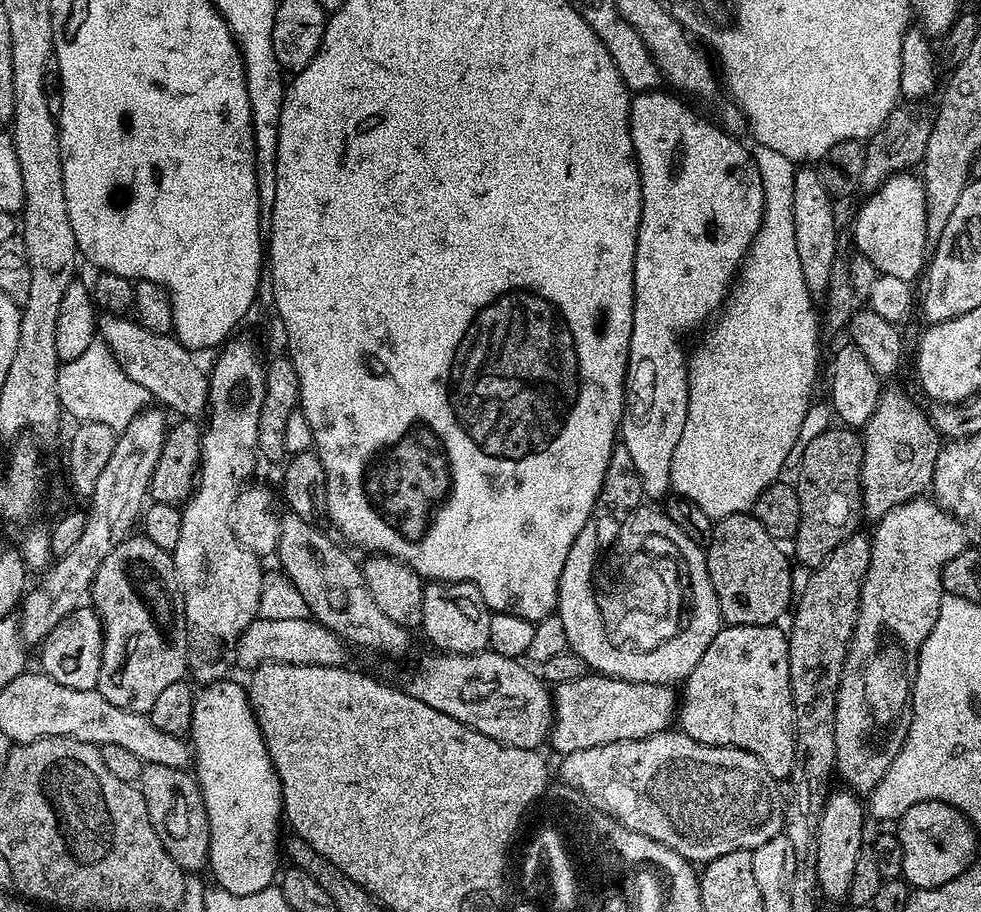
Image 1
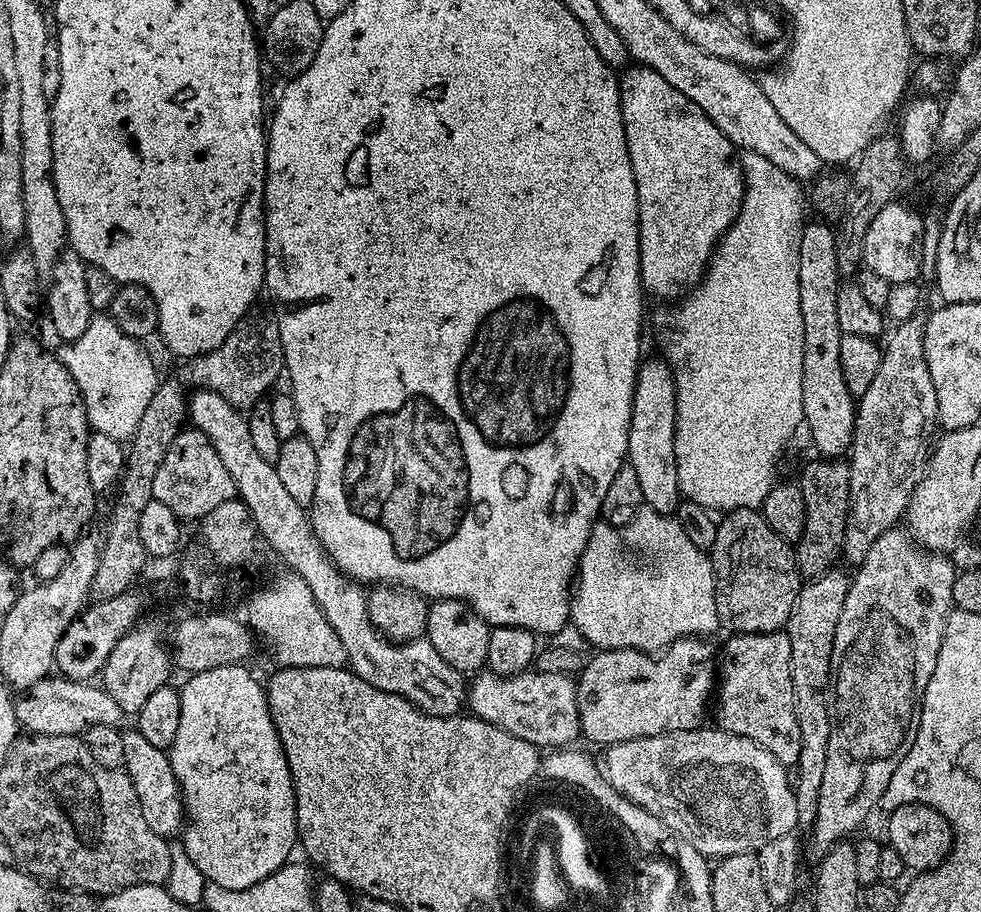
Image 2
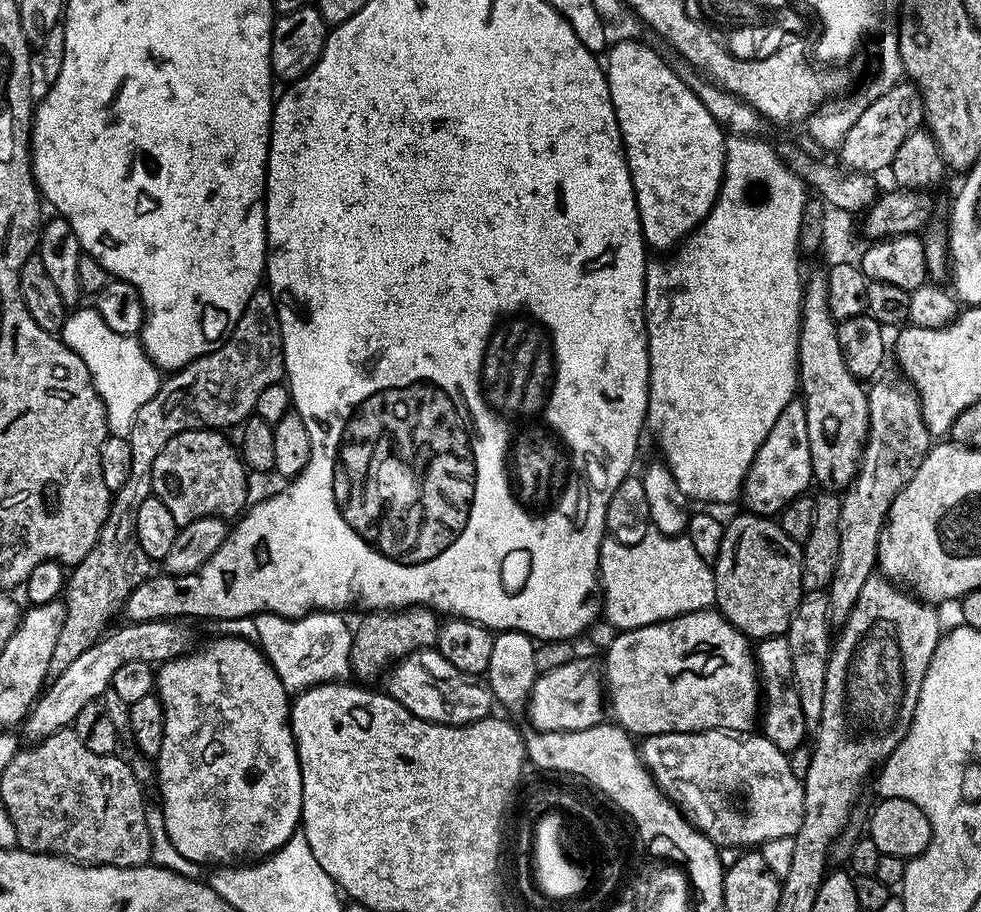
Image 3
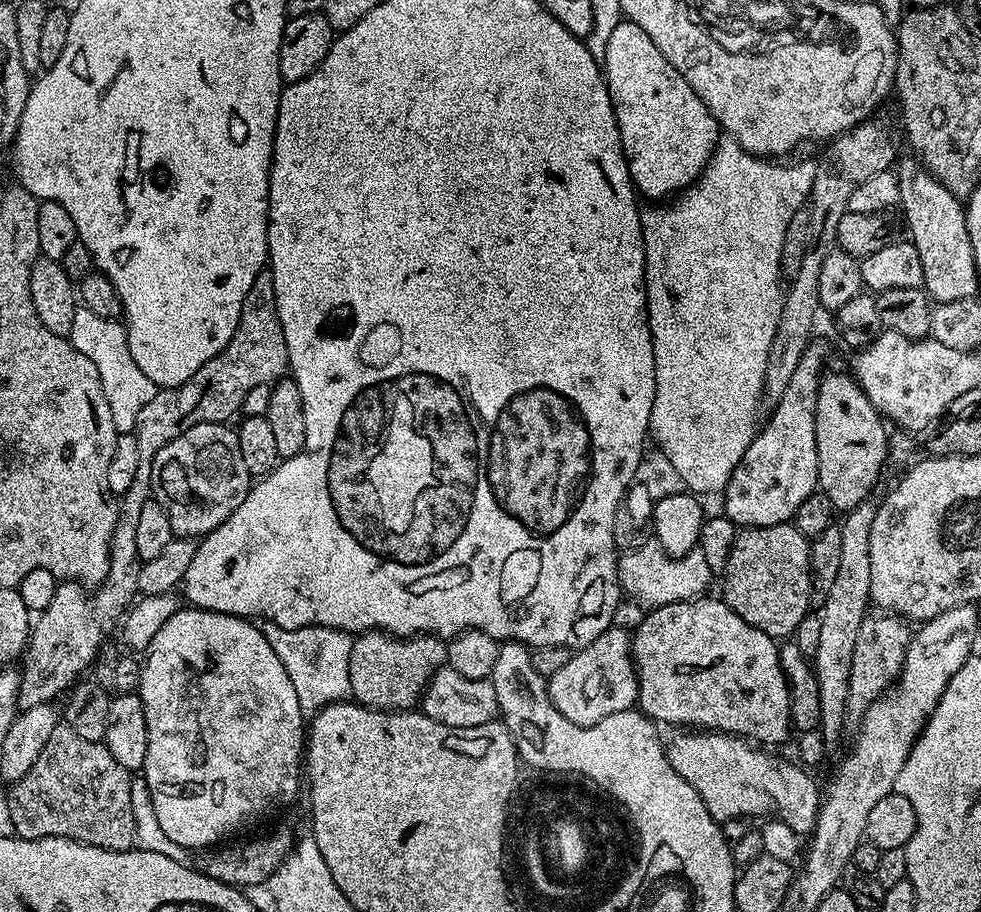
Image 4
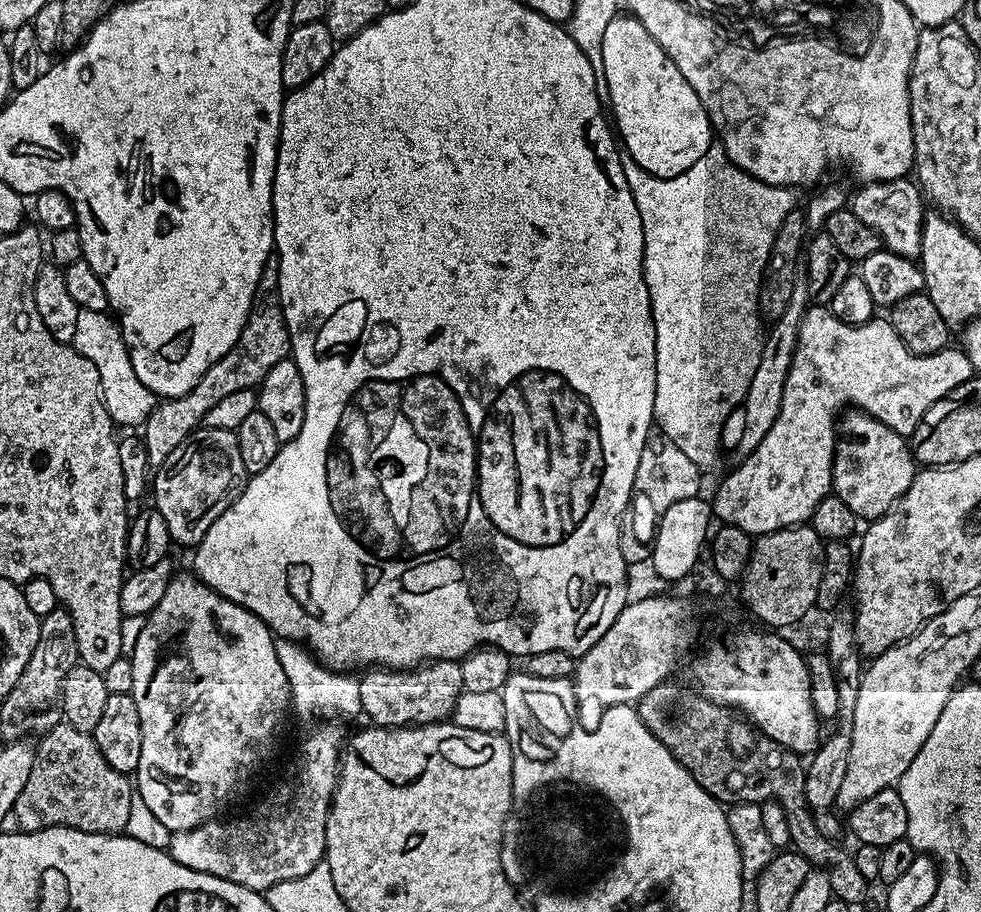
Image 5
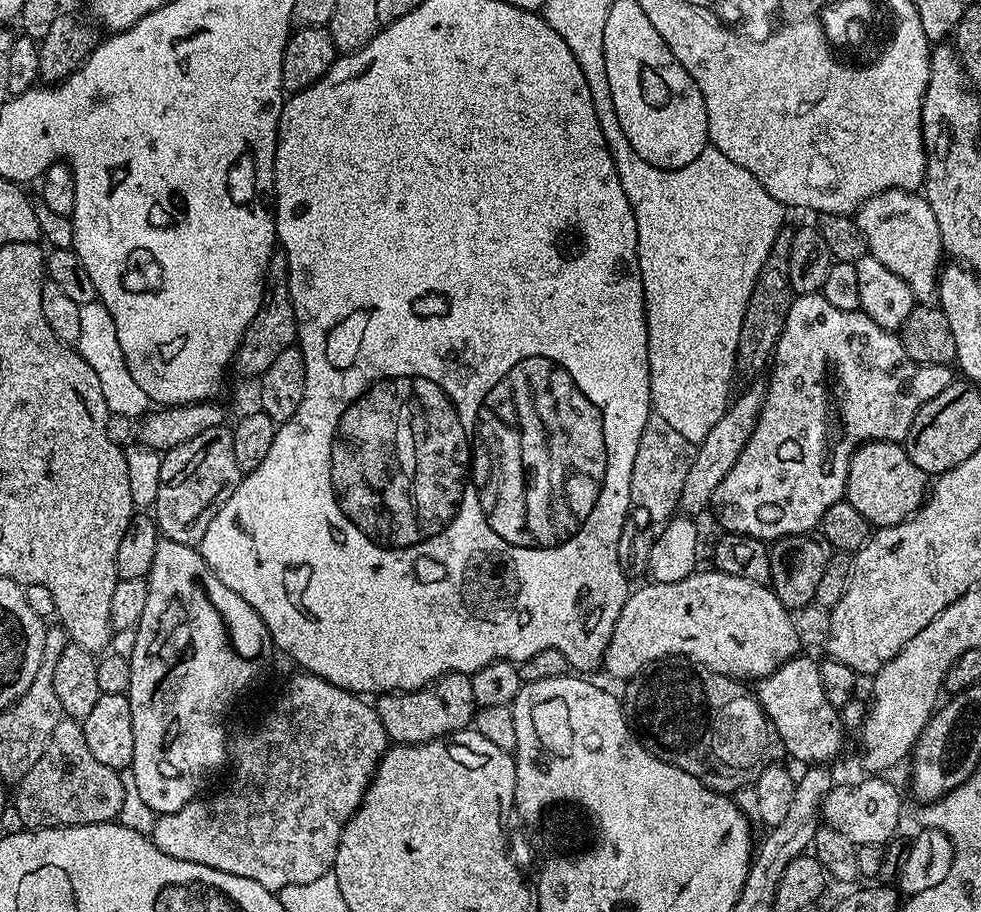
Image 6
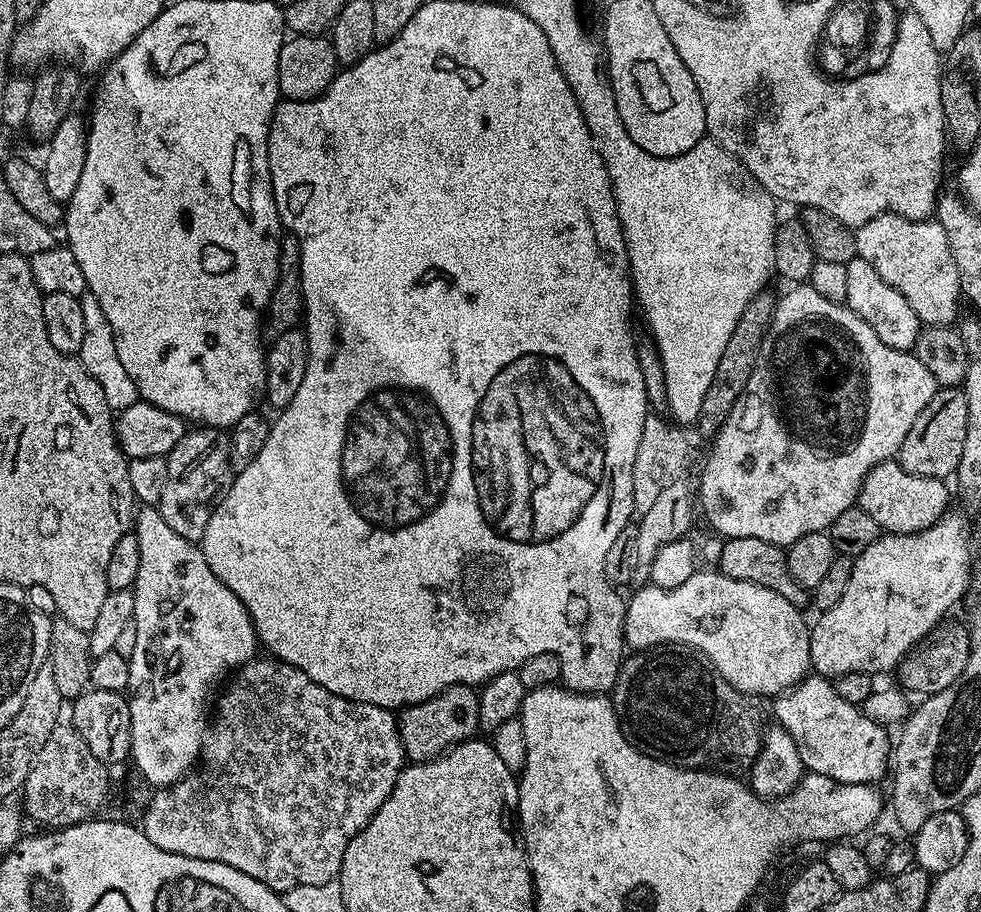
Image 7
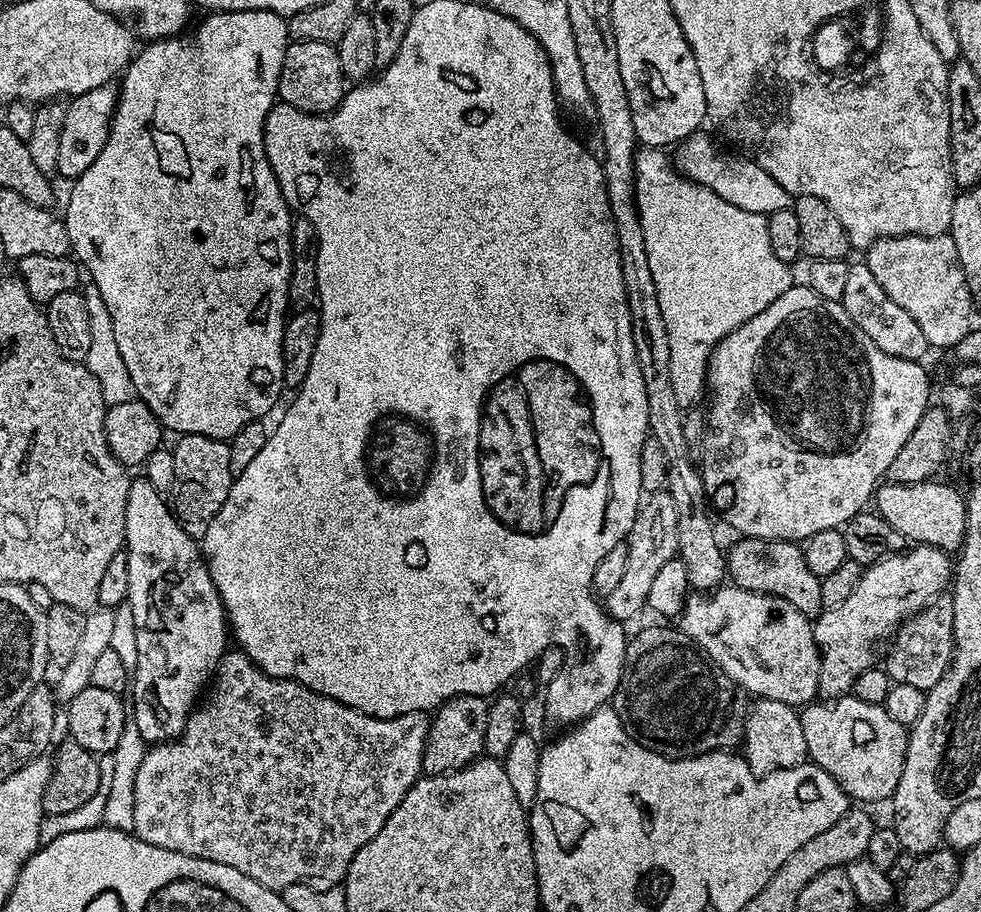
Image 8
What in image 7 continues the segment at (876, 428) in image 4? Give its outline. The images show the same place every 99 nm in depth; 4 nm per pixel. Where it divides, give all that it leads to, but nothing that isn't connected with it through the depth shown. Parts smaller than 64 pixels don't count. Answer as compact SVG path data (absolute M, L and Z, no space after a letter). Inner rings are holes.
M895 459L874 466L866 474L860 487L858 507L885 533L897 536L909 536L915 532L934 526L949 511L948 488L944 480L938 478L922 478L918 474L910 474Z

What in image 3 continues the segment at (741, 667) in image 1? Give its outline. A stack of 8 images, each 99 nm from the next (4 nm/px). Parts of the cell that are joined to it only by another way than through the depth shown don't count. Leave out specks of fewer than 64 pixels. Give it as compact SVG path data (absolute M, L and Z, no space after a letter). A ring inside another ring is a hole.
M787 635L771 636L759 641L755 645L754 655L762 689L762 735L774 742L778 750L790 753L806 744L810 726L802 714L802 702L798 698L794 682L794 662L790 662L790 642Z

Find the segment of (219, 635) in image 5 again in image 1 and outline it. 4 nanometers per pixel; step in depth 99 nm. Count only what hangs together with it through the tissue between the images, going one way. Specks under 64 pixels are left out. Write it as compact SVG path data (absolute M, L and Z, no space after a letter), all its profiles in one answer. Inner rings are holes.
M221 678L205 684L196 692L194 718L190 733L190 747L194 761L194 775L200 784L200 793L206 806L210 826L210 850L208 868L217 885L230 894L258 894L258 890L273 887L277 879L276 867L282 860L282 836L280 824L284 814L284 799L274 762L266 750L262 730L256 721L254 710L248 701L243 683L235 684L229 678Z

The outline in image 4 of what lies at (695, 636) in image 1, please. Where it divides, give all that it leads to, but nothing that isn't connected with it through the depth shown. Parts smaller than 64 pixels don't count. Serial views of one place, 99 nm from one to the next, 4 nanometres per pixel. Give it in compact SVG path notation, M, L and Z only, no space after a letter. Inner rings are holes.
M649 538L642 546L627 549L619 557L616 565L620 587L623 595L654 610L663 604L683 604L703 597L708 583L714 580L714 573L710 570L706 557L702 555L699 546L690 550L685 556L667 556L662 546L655 539Z

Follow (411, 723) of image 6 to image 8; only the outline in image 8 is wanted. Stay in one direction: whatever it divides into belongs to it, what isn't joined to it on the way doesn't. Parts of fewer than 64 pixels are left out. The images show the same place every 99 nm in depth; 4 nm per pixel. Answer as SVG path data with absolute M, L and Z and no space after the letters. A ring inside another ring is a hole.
M455 696L435 709L424 747L423 775L441 776L447 772L457 772L459 768L484 756L488 706L489 701L482 696Z

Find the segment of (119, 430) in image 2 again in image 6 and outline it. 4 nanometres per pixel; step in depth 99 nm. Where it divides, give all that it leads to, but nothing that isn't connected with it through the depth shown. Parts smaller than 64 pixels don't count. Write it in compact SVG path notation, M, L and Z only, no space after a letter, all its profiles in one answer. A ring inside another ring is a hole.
M99 300L80 306L78 342L74 347L86 366L90 366L94 374L98 374L102 398L106 398L106 406L113 417L125 416L126 419L135 421L149 411L150 401L146 390L138 386L138 382L130 374L130 366L126 366L122 345L118 343L118 330L114 330L114 318L110 318L110 310L106 310L106 306Z

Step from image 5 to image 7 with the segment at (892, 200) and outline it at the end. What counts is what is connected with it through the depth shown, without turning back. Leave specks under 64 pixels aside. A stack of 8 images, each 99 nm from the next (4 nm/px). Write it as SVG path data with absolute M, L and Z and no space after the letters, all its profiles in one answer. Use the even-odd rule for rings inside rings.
M883 212L855 229L855 233L856 255L870 262L889 286L902 293L914 314L918 314L921 325L952 326L957 323L962 305L958 266L954 263L954 254L950 254L946 230L942 230L935 218L911 220L893 212Z

